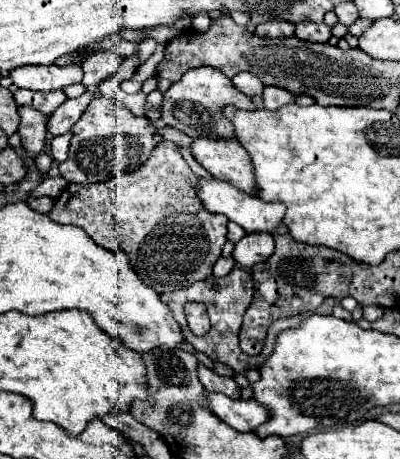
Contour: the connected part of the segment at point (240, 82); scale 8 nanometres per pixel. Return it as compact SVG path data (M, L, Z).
M247 71L235 75L231 81L233 81L233 85L235 85L241 93L245 93L245 95L249 95L249 97L261 95L261 91L263 91L263 83L261 83L255 75L251 75L251 73L247 73Z

